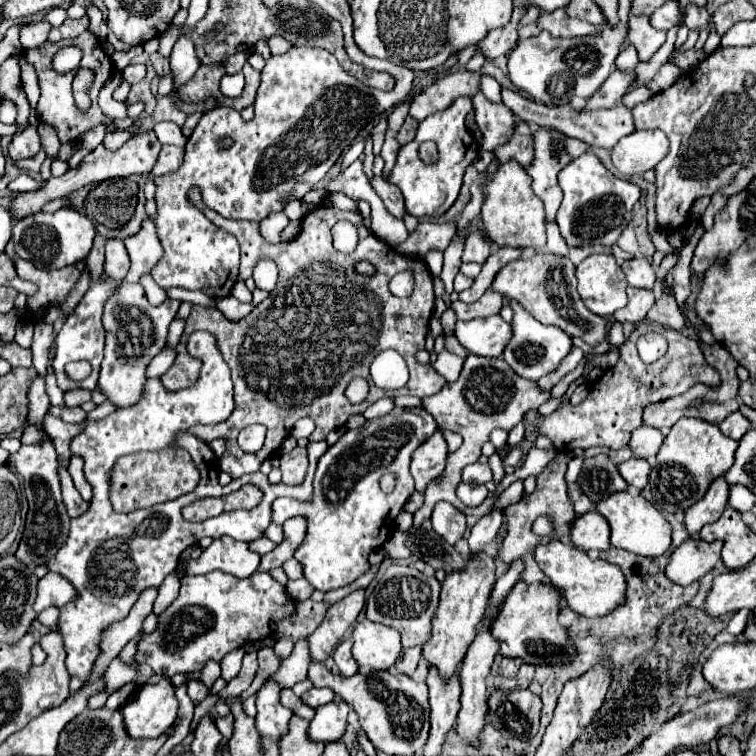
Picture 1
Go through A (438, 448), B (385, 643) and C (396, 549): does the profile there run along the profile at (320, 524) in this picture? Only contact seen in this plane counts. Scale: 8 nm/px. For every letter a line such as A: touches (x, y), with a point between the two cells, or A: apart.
A: touches (412, 454)
B: apart
C: touches (388, 539)

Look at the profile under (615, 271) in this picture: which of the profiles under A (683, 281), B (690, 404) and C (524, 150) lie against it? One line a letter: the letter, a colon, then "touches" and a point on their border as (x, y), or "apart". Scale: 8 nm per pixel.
A: apart
B: apart
C: apart

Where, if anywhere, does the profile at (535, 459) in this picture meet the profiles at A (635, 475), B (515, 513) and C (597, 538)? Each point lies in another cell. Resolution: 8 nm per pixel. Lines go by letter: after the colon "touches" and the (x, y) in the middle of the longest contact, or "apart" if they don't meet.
A: apart
B: touches (548, 464)
C: apart

